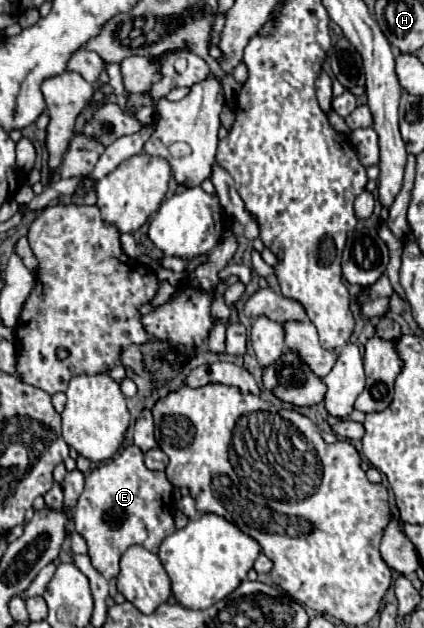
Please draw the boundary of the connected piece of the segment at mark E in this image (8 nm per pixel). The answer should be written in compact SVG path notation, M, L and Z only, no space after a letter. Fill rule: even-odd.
M137 445L123 449L117 457L91 471L77 501L73 521L77 533L89 545L93 567L105 579L111 579L119 573L119 559L127 547L141 545L147 551L157 553L161 541L175 533L171 493L173 485L167 481L165 471L147 469L143 463L143 451Z

